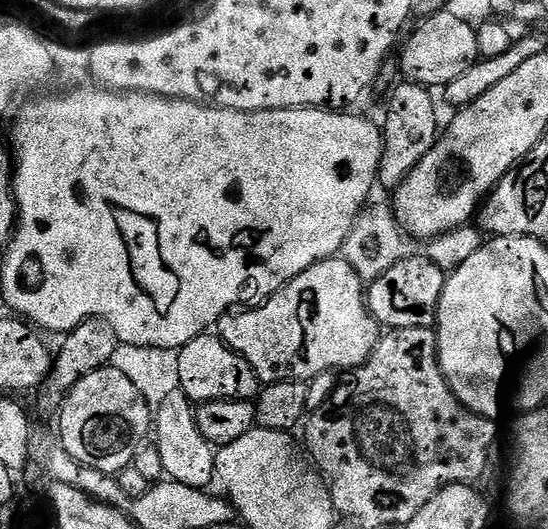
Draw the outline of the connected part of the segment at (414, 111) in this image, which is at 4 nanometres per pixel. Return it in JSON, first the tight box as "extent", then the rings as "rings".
{"extent":[377,82,440,192],"rings":[[[402,82],[399,85],[390,96],[382,121],[384,152],[379,161],[377,183],[388,192],[400,186],[402,180],[417,166],[418,160],[436,143],[440,132],[431,91],[416,83]]]}

